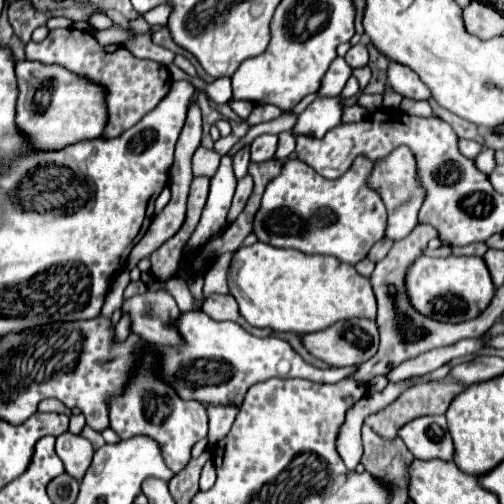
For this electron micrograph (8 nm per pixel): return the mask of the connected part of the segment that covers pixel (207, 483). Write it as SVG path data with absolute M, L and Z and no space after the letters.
M209 460L205 466L203 466L203 472L201 472L201 490L209 490L213 484L215 484L215 468L213 468L213 462Z

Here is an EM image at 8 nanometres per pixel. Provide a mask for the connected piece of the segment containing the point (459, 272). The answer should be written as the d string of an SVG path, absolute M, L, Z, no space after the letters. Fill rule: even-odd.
M421 256L413 268L409 268L409 298L413 300L413 306L441 322L465 322L477 318L495 298L495 290L489 268L479 256Z

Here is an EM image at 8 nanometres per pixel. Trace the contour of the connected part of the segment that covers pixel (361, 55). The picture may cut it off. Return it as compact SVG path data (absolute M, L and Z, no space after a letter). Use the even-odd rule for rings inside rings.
M355 44L351 46L351 50L345 54L345 60L351 68L359 68L359 66L365 66L367 60L369 60L369 54L367 54L367 48L363 44Z

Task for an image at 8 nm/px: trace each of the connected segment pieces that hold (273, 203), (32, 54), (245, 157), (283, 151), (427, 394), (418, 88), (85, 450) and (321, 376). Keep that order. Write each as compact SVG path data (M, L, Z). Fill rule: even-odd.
M363 156L337 180L319 176L299 158L285 160L281 174L265 188L261 208L255 216L255 236L271 246L295 248L305 254L329 254L341 262L357 264L383 238L387 226L383 198L369 186L371 172L373 162Z
M55 28L43 42L27 42L25 54L27 60L39 60L43 64L61 64L73 72L79 72L85 78L93 78L95 82L107 88L109 120L103 134L105 138L115 138L133 124L137 124L149 110L157 106L161 96L169 92L171 74L159 62L137 58L121 44L99 46L91 32L81 32L77 28Z
M249 144L243 146L235 156L233 156L233 168L235 168L235 176L241 178L247 174L247 164L249 164Z
M281 132L279 140L280 149L277 149L274 158L283 161L295 150L295 136L291 132Z
M445 380L443 382L427 382L427 384L415 384L409 390L405 390L393 404L389 404L385 410L381 410L379 414L373 414L365 420L365 424L369 424L381 438L385 440L395 440L399 434L399 428L405 426L407 422L419 418L419 416L429 416L429 414L445 414L447 406L451 404L451 400L465 390L463 384L457 384L453 380Z
M393 60L389 62L387 80L389 80L389 84L393 86L393 90L399 92L401 96L417 98L417 100L427 100L427 98L431 96L431 94L429 94L429 88L421 82L421 78L419 78L409 66L395 64Z
M65 432L65 434L57 436L55 450L57 450L57 456L65 464L65 472L71 474L73 478L81 480L93 458L91 442L87 438L83 438L81 434Z
M183 312L177 328L185 340L183 348L165 348L157 346L161 354L165 354L165 378L177 388L177 394L185 400L193 398L203 404L241 404L249 386L261 380L269 380L275 376L283 378L305 378L313 382L335 384L347 378L353 368L315 368L307 364L287 340L277 336L255 338L245 332L237 322L213 322L205 312ZM287 362L289 370L281 374L279 364Z

